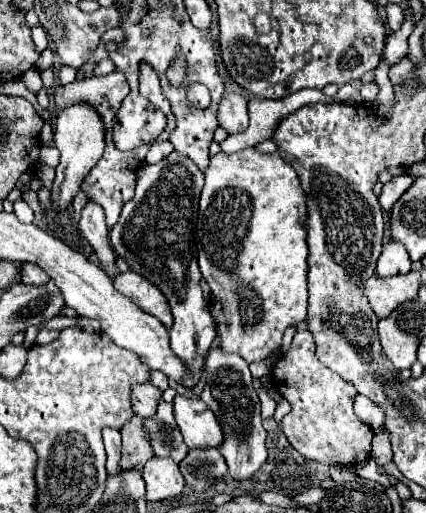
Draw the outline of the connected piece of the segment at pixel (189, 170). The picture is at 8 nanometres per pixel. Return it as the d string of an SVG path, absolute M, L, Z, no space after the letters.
M171 152L167 158L153 166L145 166L139 172L133 200L123 206L121 218L109 234L111 246L117 256L125 258L137 274L161 288L171 304L175 318L171 332L171 350L183 358L187 374L181 384L195 388L203 372L203 356L211 348L217 328L209 312L209 304L201 294L201 272L197 268L197 246L195 246L195 222L199 194L203 188L203 174L199 168L179 152Z

